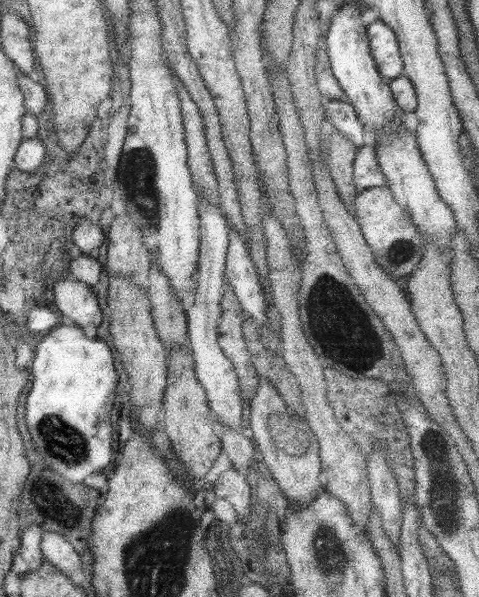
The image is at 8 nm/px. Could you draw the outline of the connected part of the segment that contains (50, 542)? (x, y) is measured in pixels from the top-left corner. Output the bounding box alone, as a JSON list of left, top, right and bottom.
[39,532,79,578]

